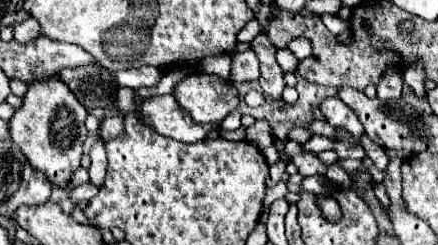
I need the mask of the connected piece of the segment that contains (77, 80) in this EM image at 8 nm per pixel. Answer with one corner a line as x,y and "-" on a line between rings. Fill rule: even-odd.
85,65
85,67
67,67
59,71
63,83
79,97
79,101
87,109
95,107
109,107
115,101
117,83
115,75
109,69
99,65

